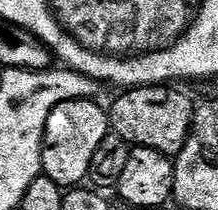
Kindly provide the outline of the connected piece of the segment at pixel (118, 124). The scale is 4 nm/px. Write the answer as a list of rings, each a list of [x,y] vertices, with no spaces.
[[[170,85],[162,86],[137,86],[128,89],[112,106],[109,106],[109,126],[114,133],[121,135],[132,147],[144,146],[153,148],[157,152],[168,156],[178,155],[191,135],[191,121],[195,115],[195,106],[185,95],[182,89],[172,88]]]

